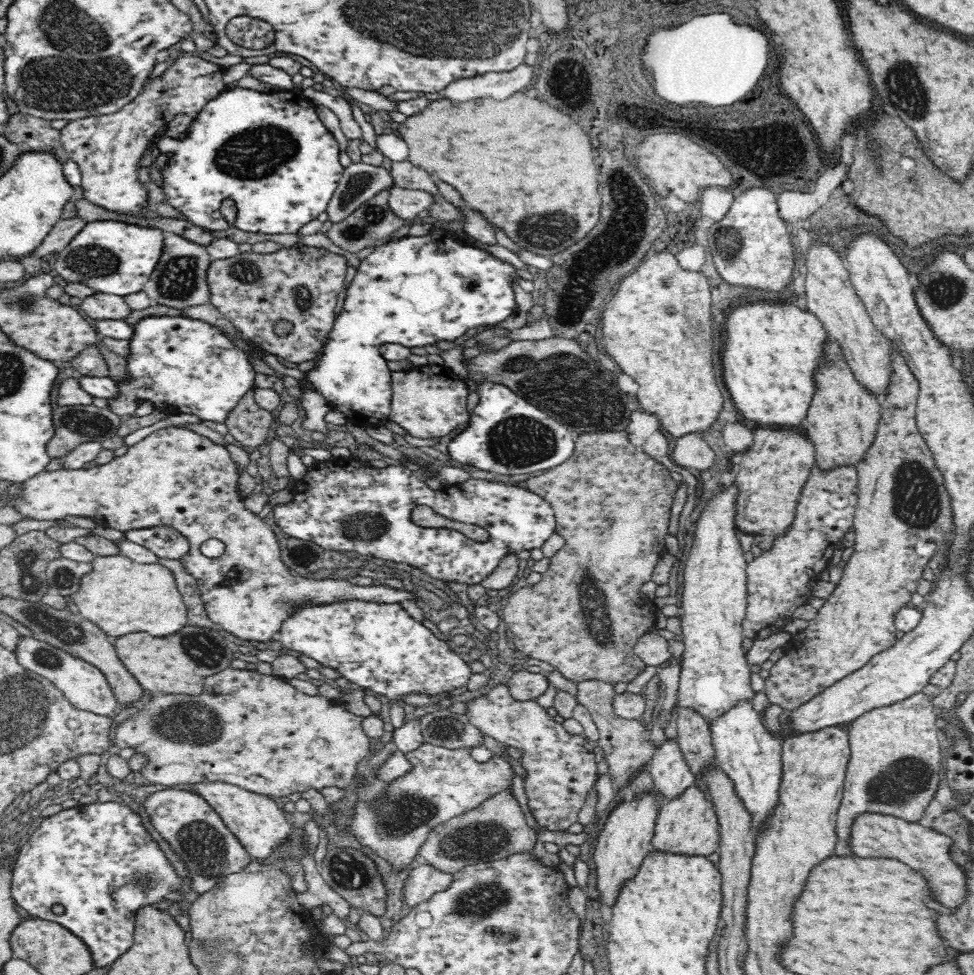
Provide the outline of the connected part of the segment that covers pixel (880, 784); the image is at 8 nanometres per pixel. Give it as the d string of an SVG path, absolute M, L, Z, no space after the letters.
M918 692L891 704L865 712L856 720L844 726L850 742L850 760L844 779L844 790L839 809L837 810L835 854L838 856L854 855L850 850L851 826L858 813L876 812L892 815L908 822L918 822L934 800L940 784L940 762L942 762L942 739L940 723L936 716L931 698Z

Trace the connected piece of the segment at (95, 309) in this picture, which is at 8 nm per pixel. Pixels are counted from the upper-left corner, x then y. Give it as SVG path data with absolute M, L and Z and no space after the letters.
M96 292L82 299L78 308L95 320L124 320L132 311L124 301L124 296L101 292Z

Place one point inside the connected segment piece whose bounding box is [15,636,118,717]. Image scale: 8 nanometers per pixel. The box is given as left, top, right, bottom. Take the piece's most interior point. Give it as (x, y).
(85, 687)

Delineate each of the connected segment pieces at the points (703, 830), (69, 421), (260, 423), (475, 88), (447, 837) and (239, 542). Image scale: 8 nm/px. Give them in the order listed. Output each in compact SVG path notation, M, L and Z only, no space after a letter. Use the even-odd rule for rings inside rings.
M698 785L685 788L677 797L659 807L653 834L652 851L666 851L688 856L705 856L717 852L720 842L719 820L715 807Z
M93 405L54 406L54 412L52 412L54 436L46 445L48 456L60 458L84 442L104 442L107 438L117 434L121 419L108 408L102 409Z
M250 389L238 401L236 408L229 413L224 422L235 442L245 448L258 447L266 440L272 420L271 412L257 404L253 389Z
M522 63L508 72L486 72L470 78L459 78L450 82L440 93L454 102L466 102L472 98L504 100L530 84L533 70L532 66Z
M508 788L432 829L416 856L440 872L453 874L471 864L500 860L512 853L532 852L536 839L536 832L528 826L522 808Z
M166 427L152 432L122 456L114 457L108 464L92 468L45 469L23 482L17 498L6 497L5 504L13 506L22 516L32 520L56 520L65 516L88 516L102 525L126 532L154 526L171 526L188 539L190 548L179 561L184 570L197 579L208 618L224 631L243 640L269 642L278 639L280 628L302 603L332 604L336 601L356 599L376 603L400 603L417 600L414 593L388 585L358 586L347 579L308 579L296 576L281 559L278 539L270 526L244 505L238 491L238 469L230 451L186 427ZM210 538L224 542L225 551L217 558L206 557L200 546Z

